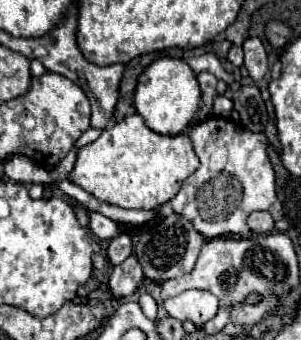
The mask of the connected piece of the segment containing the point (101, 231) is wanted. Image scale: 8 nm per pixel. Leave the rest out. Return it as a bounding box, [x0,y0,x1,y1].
[89,213,119,239]

